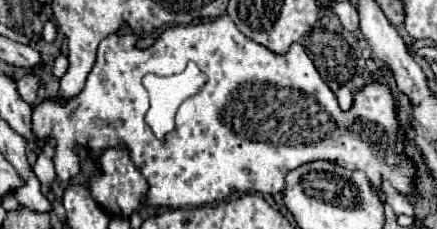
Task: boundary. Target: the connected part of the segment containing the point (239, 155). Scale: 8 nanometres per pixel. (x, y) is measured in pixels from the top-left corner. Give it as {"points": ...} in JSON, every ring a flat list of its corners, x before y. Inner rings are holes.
{"points":[[220,16,220,18,214,18,210,22,204,22,204,24,196,24,196,26,172,26,172,28,166,28,160,38,154,42,154,46,150,48,136,48,136,42,138,42,138,34,110,34,106,36,100,46,98,46,98,52,96,52,96,62,86,78,86,86,84,90,78,94,78,96,72,96,72,98,66,98,64,102,56,102,56,100,44,100,40,104,34,106,32,110,32,130,34,130,34,140,36,140,36,150,28,150,28,164,34,166,38,154,42,152,44,144,48,140,56,140,56,154,54,154,54,168,56,168,56,178,60,182,68,182,70,178,76,178,80,174,80,156,78,156,78,146,82,146,88,154,90,154,90,160,94,164,98,164,98,158,102,156,104,150,108,148,116,148,116,150,126,150,134,162,134,166,142,172,142,176,146,178,148,182,148,190,146,190,146,196,144,196,144,202,146,204,152,204,152,206,166,206,166,208,184,208,184,206,204,206,204,204,212,204,212,202,218,202,218,200,224,200,228,198,230,194,236,194,236,192,250,192,250,190,256,190,256,192,262,192,262,194,276,194,276,192,282,192,284,190,284,176,306,164,306,162,314,162,314,160,328,160,328,162,336,162,338,166,344,166,348,170,360,170,368,176,370,180,370,186,374,192,378,192,380,196,384,196,382,192,382,182,388,180,392,184,392,188,402,194,402,196,414,196,416,192,416,164,414,160,404,152,404,138,406,138,406,132,400,128,398,120,396,120,396,98,390,90,390,86,386,84,380,84,380,82,368,82,364,84,360,90,354,92,354,100,358,100,358,104,352,104,348,112,340,110,338,106,338,100,334,96,334,92,328,88,328,84,320,78,316,66,312,64,312,60,308,58,304,46,300,44,292,44,290,50,286,54,272,54,268,48,244,38,244,34,240,34,240,30,236,28,236,24,230,20,230,16],[184,62,196,62,200,66,200,70,204,70,204,74,208,76,208,84,202,88,200,94,196,94,194,98,190,98,186,102,186,108,180,108,180,112,176,114,176,128,174,132,170,132,170,136,160,142,150,126,144,122,144,114,148,112,148,92,144,90,142,86,142,76,146,74,158,74,158,76,172,76,176,74,176,70,184,70]]}

